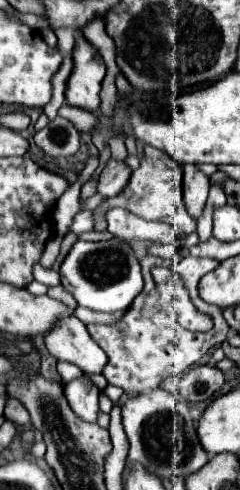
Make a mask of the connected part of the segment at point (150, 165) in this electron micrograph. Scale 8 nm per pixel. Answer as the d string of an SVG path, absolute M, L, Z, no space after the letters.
M148 147L144 149L144 157L140 161L140 167L132 173L124 191L116 197L106 199L98 209L94 209L94 229L96 231L104 231L104 227L102 227L104 213L112 207L124 207L142 219L162 221L162 223L178 227L186 233L196 229L196 221L192 217L188 217L188 211L182 201L182 167L174 159L170 159L170 155L164 155L164 151L154 149L154 147L152 147L152 151L148 151Z

